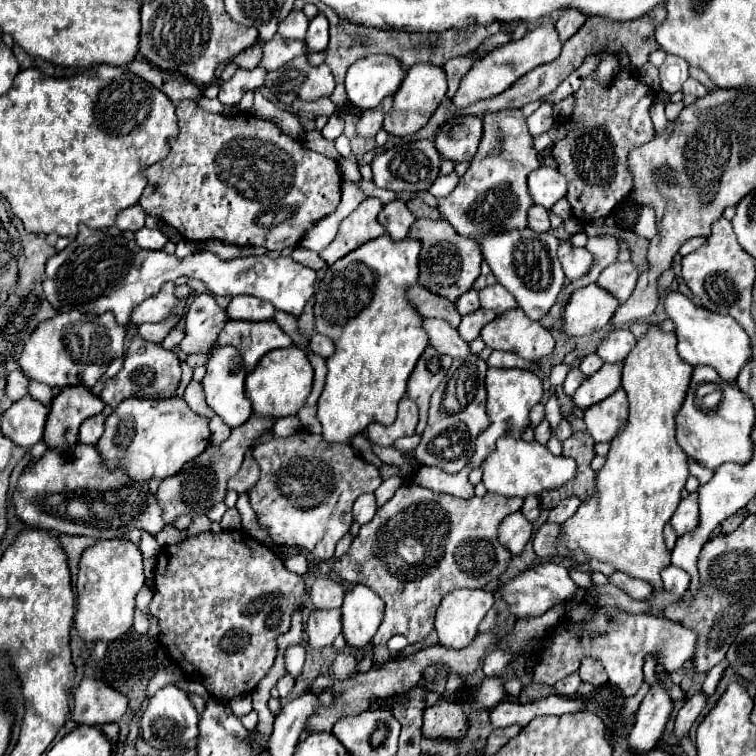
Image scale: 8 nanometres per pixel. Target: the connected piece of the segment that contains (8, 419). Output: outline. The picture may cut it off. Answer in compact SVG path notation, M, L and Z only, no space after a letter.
M25 395L3 413L1 419L3 435L11 439L15 445L29 449L43 439L47 415L49 409L43 403Z

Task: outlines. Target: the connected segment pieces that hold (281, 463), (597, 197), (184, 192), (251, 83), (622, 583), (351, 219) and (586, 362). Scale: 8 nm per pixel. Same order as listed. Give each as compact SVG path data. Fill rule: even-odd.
M321 435L275 437L255 445L253 457L261 467L261 477L247 495L259 527L275 545L303 547L321 561L333 557L335 543L349 531L355 499L381 485L375 465L357 457L347 443L327 443Z
M617 73L615 79L603 87L589 75L575 91L573 117L579 117L581 125L563 141L555 143L553 159L557 161L557 171L567 179L567 201L571 203L575 219L581 223L587 225L607 217L609 211L631 193L633 179L627 171L627 151L647 143L647 139L655 135L649 119L653 99L653 91L627 73Z
M185 99L177 107L179 135L169 139L169 155L143 169L147 187L139 205L147 215L159 217L175 227L187 241L217 239L239 247L265 247L281 253L299 245L305 233L323 217L335 211L341 199L341 175L337 161L307 149L301 141L285 135L273 121L259 119L251 113L227 117L207 113L193 101Z
M255 67L251 71L237 69L237 73L229 81L219 85L219 97L217 99L223 105L237 105L247 91L263 87L265 79L267 79L267 69L263 69L263 67Z
M615 571L609 581L619 587L621 591L625 591L629 597L633 599L639 599L639 601L647 601L651 595L653 595L653 587L651 583L647 583L645 579L637 579L637 577L631 577L627 573L621 573L621 571Z
M363 199L361 205L341 221L337 237L319 255L331 265L363 243L385 235L385 227L377 223L381 207L383 203L379 199Z
M591 353L591 355L587 355L587 359L583 359L583 361L581 361L579 369L589 377L589 375L597 373L597 371L601 369L601 365L603 365L603 359L599 359L599 355Z

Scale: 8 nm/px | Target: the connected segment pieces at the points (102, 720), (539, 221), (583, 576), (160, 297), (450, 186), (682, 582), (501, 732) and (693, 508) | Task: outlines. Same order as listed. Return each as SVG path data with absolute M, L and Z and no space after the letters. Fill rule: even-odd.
M83 679L75 689L73 721L81 725L115 723L127 713L127 697L97 679Z
M533 205L531 211L527 211L527 227L537 231L537 233L543 233L549 229L549 213L547 209L539 207L539 205Z
M571 569L569 571L571 573L571 579L581 587L581 589L585 589L585 591L591 591L595 585L593 585L593 579L591 579L591 575L589 573L585 573L585 571L579 571L579 569Z
M169 281L161 287L161 291L155 297L145 299L131 311L131 323L141 325L141 323L163 323L173 309L179 305L179 299L175 297L175 283Z
M451 173L451 175L441 175L441 177L435 179L435 183L433 183L427 191L429 191L431 195L435 195L435 197L447 197L449 191L455 189L457 181L459 181L459 177L457 177L455 173Z
M673 565L661 571L661 579L663 579L663 591L675 597L681 597L683 591L689 587L689 575L683 569L673 567Z
M511 725L505 729L493 729L491 735L487 737L487 745L485 745L485 755L495 753L499 747L503 747L503 743L507 743L511 737L515 737L521 731L519 725Z
M689 493L685 499L679 501L679 505L677 505L677 509L669 521L673 525L673 529L677 531L677 537L681 537L681 535L685 535L697 527L697 521L699 521L697 499L699 499L697 493Z

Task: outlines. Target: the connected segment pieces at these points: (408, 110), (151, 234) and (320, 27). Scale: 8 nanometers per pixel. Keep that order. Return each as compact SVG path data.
M433 63L413 65L407 71L399 91L395 93L395 103L393 103L393 109L385 117L383 129L389 135L395 135L395 137L405 137L405 135L411 135L411 133L419 131L429 121L433 111L439 107L445 93L447 93L447 77L445 77L445 71L441 67L437 67Z
M143 227L139 233L135 233L135 241L143 249L163 249L163 245L169 239L159 229L147 229L147 227Z
M317 15L315 19L309 21L309 29L307 29L307 49L309 51L325 51L327 43L329 43L329 21L325 15Z

